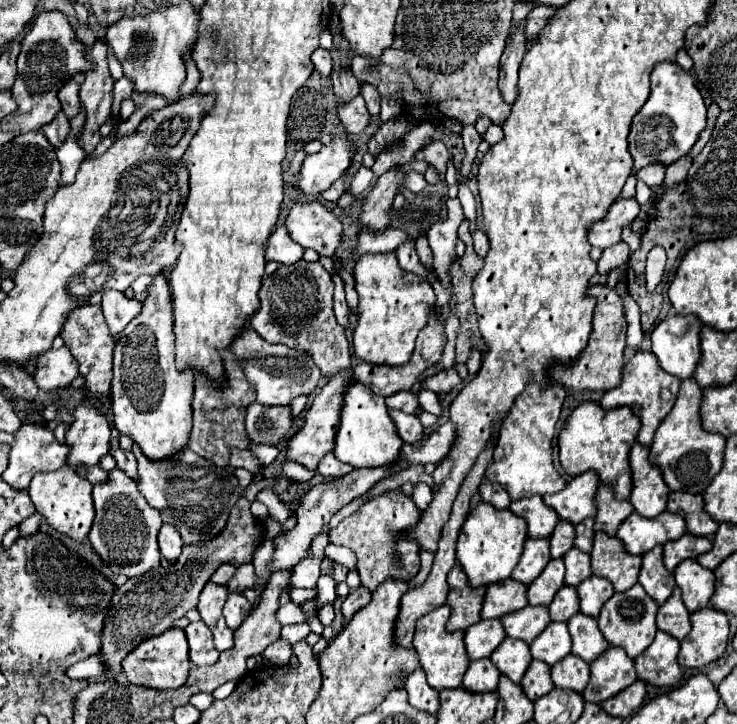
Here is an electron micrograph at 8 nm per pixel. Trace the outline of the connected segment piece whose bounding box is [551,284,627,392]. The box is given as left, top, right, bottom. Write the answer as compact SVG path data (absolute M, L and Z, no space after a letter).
M605 284L593 286L591 296L597 296L597 308L593 314L593 332L589 338L589 344L585 352L579 356L579 360L571 366L555 366L551 368L551 378L573 388L573 390L611 390L621 382L623 376L623 350L625 350L625 338L627 338L627 322L625 322L625 310L623 310L623 296L617 292L617 288L609 288Z

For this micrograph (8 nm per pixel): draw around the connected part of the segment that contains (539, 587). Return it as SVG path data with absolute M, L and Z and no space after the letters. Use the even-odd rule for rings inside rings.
M551 560L547 564L547 568L539 574L539 578L535 582L529 584L529 592L527 592L527 600L531 606L549 606L553 596L557 594L557 590L563 586L563 578L565 578L565 568L563 568L563 560Z

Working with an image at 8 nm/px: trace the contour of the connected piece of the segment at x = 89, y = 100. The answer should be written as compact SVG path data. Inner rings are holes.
M97 38L97 42L87 48L85 56L93 62L93 70L85 74L85 82L81 84L79 98L87 110L85 130L81 134L81 146L87 154L101 142L99 126L109 118L113 104L113 84L115 80L109 74L107 64L107 44Z

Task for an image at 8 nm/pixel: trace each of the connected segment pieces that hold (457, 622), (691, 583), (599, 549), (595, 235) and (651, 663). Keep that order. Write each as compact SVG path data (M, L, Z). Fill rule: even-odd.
M453 566L449 576L449 596L447 604L451 606L451 618L447 622L447 630L467 630L469 626L477 624L481 620L481 608L483 608L483 596L487 586L483 588L471 588L467 584L467 576L459 570L459 566Z
M683 560L675 568L677 586L683 590L683 602L689 612L709 606L709 598L715 590L715 574L697 564L697 560Z
M597 532L591 550L591 566L595 576L603 576L613 582L615 592L625 592L637 584L641 572L641 556L629 554L619 538Z
M623 198L617 200L609 212L605 214L605 218L597 220L591 230L589 230L589 242L597 248L609 248L613 244L617 244L621 240L621 232L625 226L631 224L633 218L637 218L639 214L639 202L635 198ZM625 200L631 200L631 206L627 206Z
M657 632L653 644L635 658L637 676L653 686L677 686L683 678L677 662L679 642L667 632Z

